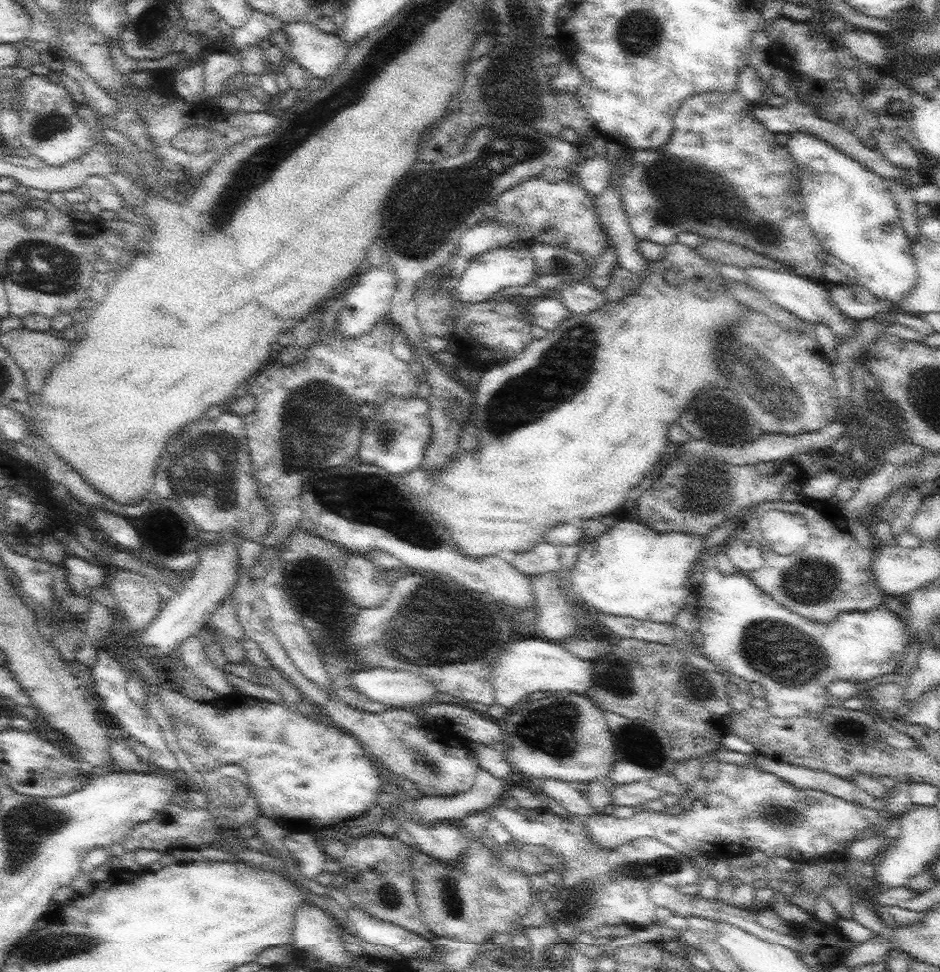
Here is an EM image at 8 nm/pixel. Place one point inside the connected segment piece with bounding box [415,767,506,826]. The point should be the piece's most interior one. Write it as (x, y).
(487, 788)

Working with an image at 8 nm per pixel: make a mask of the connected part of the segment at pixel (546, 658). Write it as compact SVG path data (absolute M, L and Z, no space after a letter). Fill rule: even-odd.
M538 638L510 642L502 654L492 661L492 686L496 690L495 703L498 706L512 708L525 702L524 696L532 692L578 692L584 694L594 682L592 661L574 656L560 642L548 642Z

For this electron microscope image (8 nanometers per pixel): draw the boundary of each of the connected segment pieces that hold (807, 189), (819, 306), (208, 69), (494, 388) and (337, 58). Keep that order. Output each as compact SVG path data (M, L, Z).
M814 133L789 135L785 146L798 164L800 198L814 234L822 240L826 252L858 272L859 286L866 286L878 298L900 304L916 286L918 273L912 241L903 228L888 180Z
M748 267L745 268L748 278L750 278L750 286L764 292L772 302L776 302L780 307L790 310L790 312L802 321L826 324L830 327L837 341L848 341L854 338L859 330L858 322L850 316L844 314L844 310L841 310L834 304L834 300L830 300L828 296L828 290L826 285L822 285L813 282L808 277L803 277L795 272L780 272L780 270L774 270L772 268L764 267Z
M209 53L203 71L204 94L206 99L216 98L223 94L226 81L241 72L242 54Z
M674 242L666 246L664 258L654 260L650 264L650 274L640 279L640 288L630 294L624 302L606 302L604 308L592 312L572 314L570 318L562 320L562 324L547 331L540 339L534 339L528 348L506 364L496 364L481 373L478 392L474 392L476 403L472 410L472 423L478 428L478 448L473 452L466 452L458 448L455 460L451 460L442 471L434 469L428 471L421 465L419 468L405 475L407 488L415 498L430 510L434 520L438 520L448 534L452 536L456 548L463 556L472 559L482 559L486 556L505 555L532 551L540 540L544 539L546 532L558 524L588 518L600 518L606 514L616 512L625 504L629 493L637 488L660 462L666 446L669 444L668 431L674 422L686 411L692 399L702 391L712 386L726 386L728 380L720 374L716 366L716 340L728 328L742 323L746 317L748 306L742 305L740 300L728 292L728 286L720 272L710 264L698 249L681 242Z
M286 23L292 58L319 79L330 79L346 62L349 44L335 33L322 32L316 23Z

